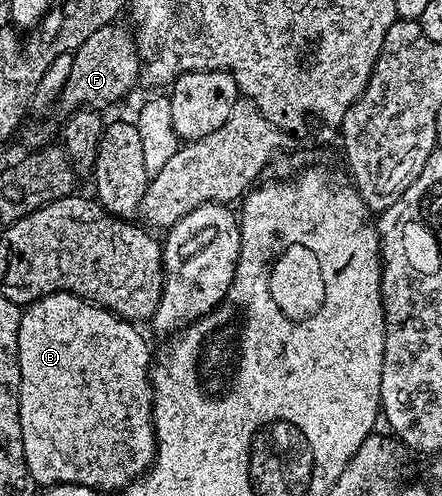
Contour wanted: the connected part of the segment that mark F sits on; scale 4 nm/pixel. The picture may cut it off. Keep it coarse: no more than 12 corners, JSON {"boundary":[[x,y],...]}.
{"boundary":[[100,27],[73,52],[56,105],[106,111],[140,81],[134,34]]}

